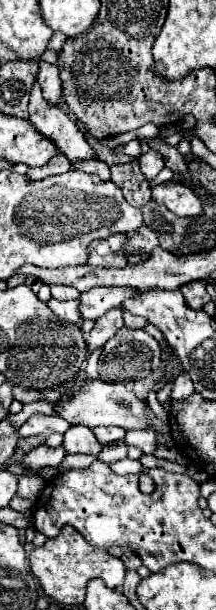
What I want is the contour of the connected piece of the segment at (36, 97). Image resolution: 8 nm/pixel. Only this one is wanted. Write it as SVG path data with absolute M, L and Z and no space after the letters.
M33 82L33 88L31 88L29 114L31 114L29 120L33 122L33 126L41 134L51 138L69 160L75 162L75 160L93 158L93 150L87 142L83 130L77 128L77 124L75 124L75 120L71 120L71 116L67 116L61 108L57 108L55 104L51 104L43 98L43 90L41 90L39 82Z

